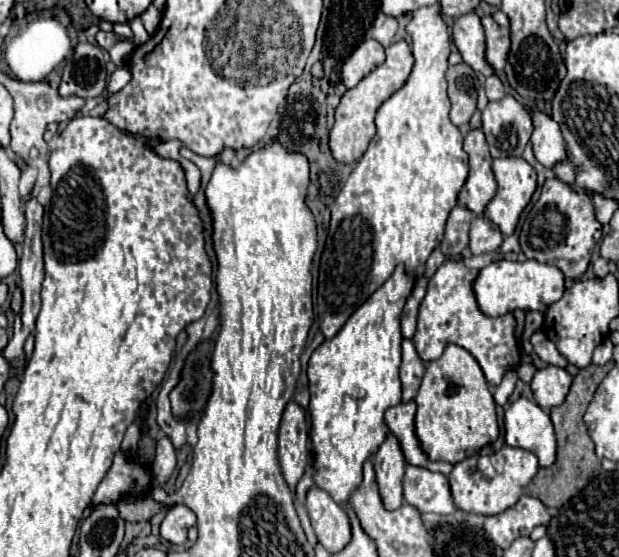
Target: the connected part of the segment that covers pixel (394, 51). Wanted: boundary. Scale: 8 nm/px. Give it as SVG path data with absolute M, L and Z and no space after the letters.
M397 42L397 44L389 46L385 50L385 54L387 54L387 60L381 66L377 66L371 74L367 74L355 88L347 90L341 96L339 106L335 108L335 124L333 124L331 132L329 132L329 148L331 148L331 154L333 154L333 158L337 162L353 164L353 162L357 162L365 154L371 138L375 136L375 122L373 122L373 118L375 118L377 108L395 90L399 90L405 84L411 68L413 68L413 54L411 54L407 42Z

